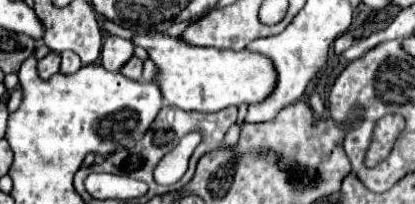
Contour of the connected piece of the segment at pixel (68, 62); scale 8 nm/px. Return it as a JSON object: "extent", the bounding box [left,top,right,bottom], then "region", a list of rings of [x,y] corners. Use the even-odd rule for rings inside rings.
{"extent":[61,51,83,75],"region":[[[65,51],[61,53],[61,73],[63,75],[73,75],[75,71],[79,71],[83,67],[81,59],[73,53],[73,51]]]}

